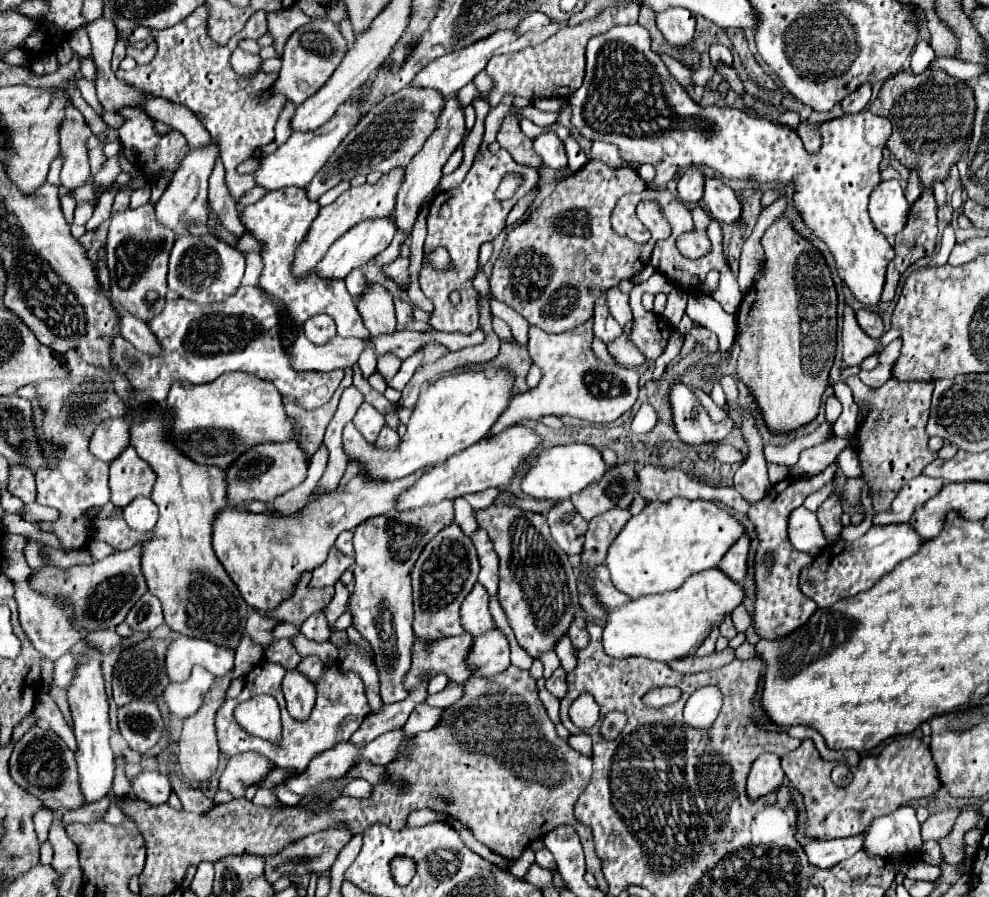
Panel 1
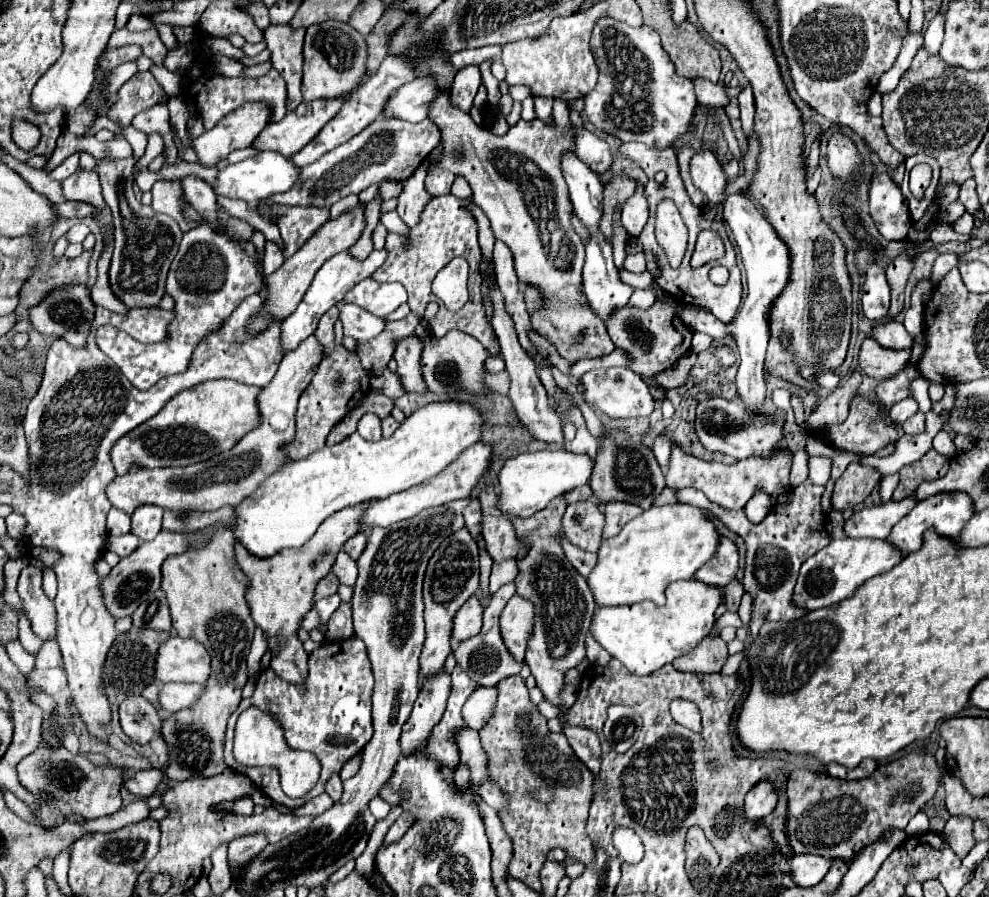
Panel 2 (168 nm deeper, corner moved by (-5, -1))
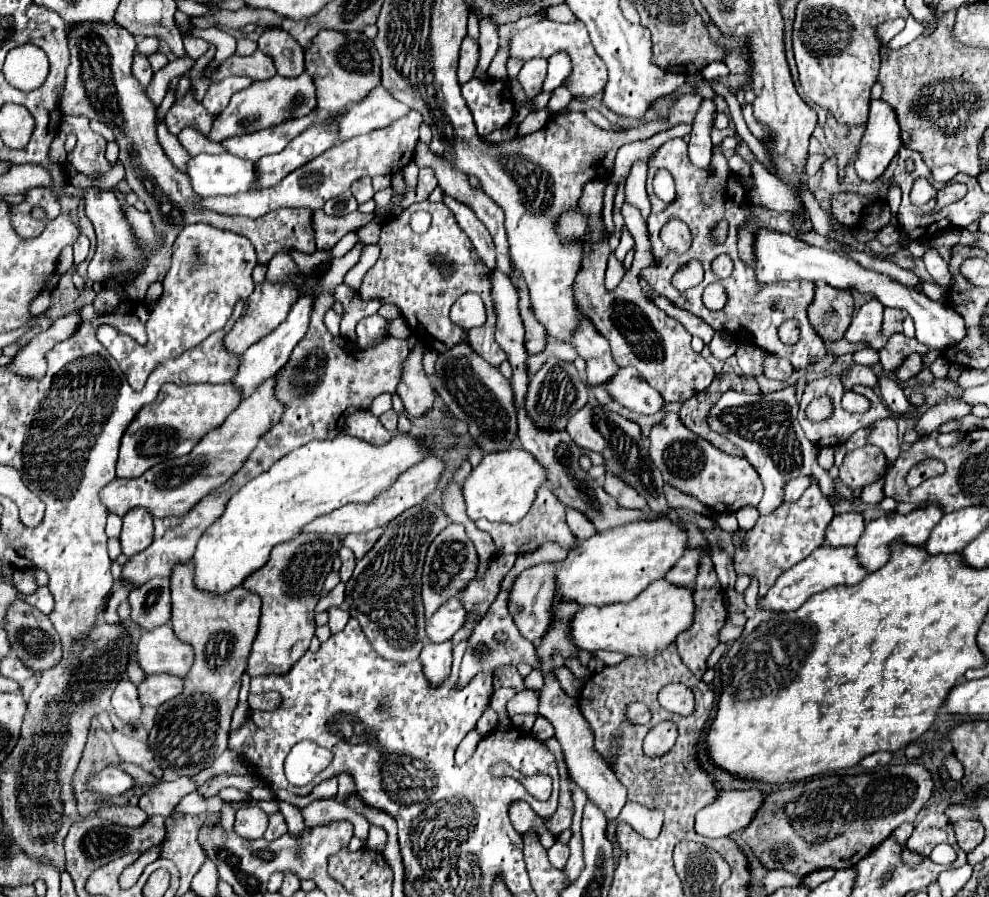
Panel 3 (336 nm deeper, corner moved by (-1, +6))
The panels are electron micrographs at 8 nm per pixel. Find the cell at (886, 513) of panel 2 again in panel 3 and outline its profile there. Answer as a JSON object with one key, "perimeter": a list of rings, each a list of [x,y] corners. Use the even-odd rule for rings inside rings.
{"perimeter":[[[838,513],[826,529],[826,545],[856,545],[866,529],[862,513]]]}

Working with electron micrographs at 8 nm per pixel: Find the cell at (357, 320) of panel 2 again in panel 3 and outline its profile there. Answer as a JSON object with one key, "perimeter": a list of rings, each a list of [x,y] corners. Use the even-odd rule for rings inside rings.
{"perimeter":[[[370,315],[366,319],[362,319],[356,327],[358,333],[358,345],[360,349],[368,349],[368,345],[376,339],[380,339],[386,333],[386,319],[380,315]]]}

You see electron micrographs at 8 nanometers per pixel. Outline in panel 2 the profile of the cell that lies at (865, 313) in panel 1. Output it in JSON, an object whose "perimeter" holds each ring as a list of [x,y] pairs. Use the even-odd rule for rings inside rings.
{"perimeter":[[[890,320],[874,328],[874,340],[882,344],[882,348],[892,348],[892,350],[904,350],[904,348],[910,350],[914,344],[914,338],[896,320]]]}

